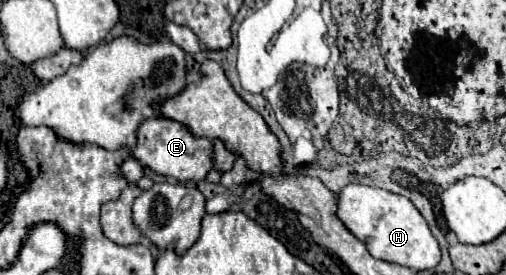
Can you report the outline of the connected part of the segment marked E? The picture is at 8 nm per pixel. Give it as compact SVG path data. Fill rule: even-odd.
M148 119L138 129L138 143L132 155L152 171L160 175L170 175L178 181L202 181L214 169L214 149L212 141L206 137L196 137L186 125L172 119Z

